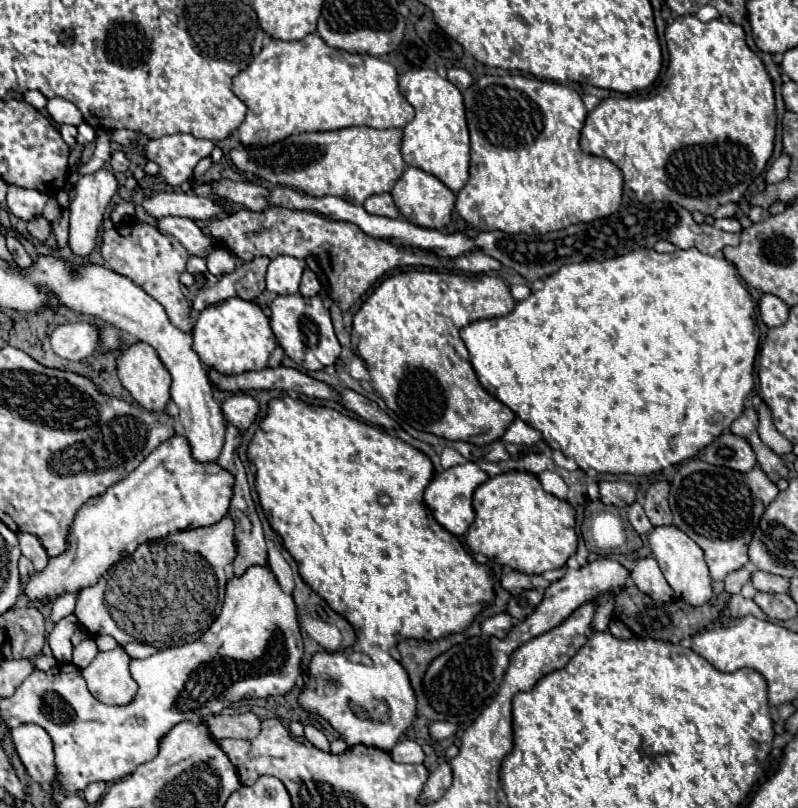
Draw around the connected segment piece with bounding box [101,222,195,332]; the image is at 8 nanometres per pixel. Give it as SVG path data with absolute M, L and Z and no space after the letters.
M141 222L129 226L115 226L103 232L101 254L113 272L127 276L137 286L141 286L151 298L155 298L165 308L169 320L177 328L181 328L183 332L193 332L195 326L193 308L191 302L183 296L181 282L179 282L179 276L185 272L189 252L175 236L161 234L157 226L149 226Z

